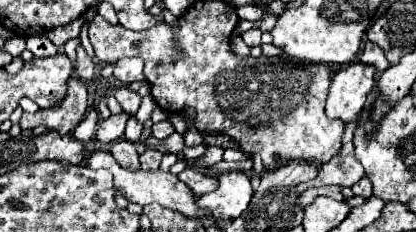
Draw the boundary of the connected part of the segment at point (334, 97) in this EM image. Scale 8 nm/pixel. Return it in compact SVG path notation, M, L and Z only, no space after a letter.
M351 62L347 68L335 72L325 106L327 116L343 122L355 120L361 114L365 98L371 94L375 82L377 68L365 66L363 62Z

